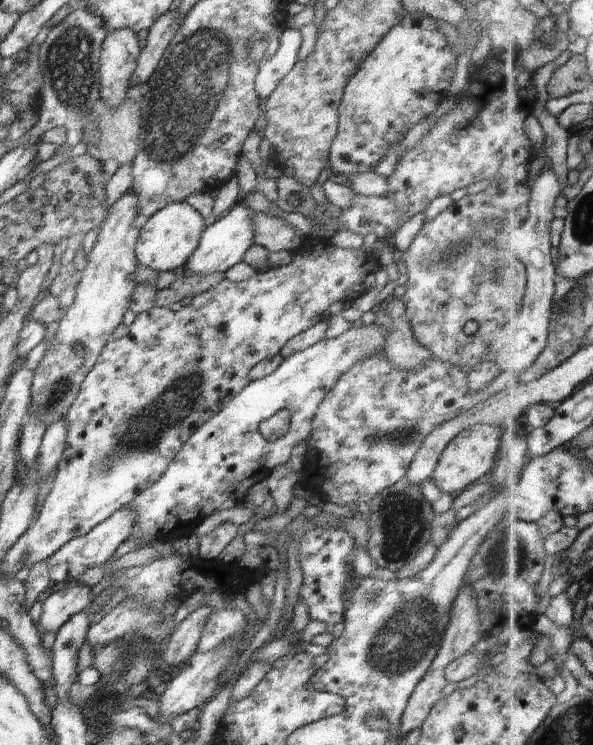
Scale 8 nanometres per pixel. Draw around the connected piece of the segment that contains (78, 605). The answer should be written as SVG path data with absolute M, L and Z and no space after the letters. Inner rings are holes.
M83 584L66 586L54 592L42 603L43 612L37 631L42 628L46 632L57 630L72 618L72 615L88 611L93 602L92 587Z

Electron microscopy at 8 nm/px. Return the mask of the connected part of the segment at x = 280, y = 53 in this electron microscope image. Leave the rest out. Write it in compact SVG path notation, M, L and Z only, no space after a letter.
M284 28L279 38L276 54L266 58L259 66L255 80L255 89L259 97L266 98L280 84L298 61L298 50L302 44L302 35L298 29Z

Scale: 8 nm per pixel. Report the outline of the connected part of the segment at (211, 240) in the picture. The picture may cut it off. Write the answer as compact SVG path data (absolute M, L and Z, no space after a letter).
M241 201L232 207L232 210L222 216L210 227L205 227L200 242L194 251L194 254L188 259L182 270L185 274L209 275L214 273L223 273L232 268L236 263L242 262L246 251L255 242L255 228L253 227L253 215L255 210L251 209Z

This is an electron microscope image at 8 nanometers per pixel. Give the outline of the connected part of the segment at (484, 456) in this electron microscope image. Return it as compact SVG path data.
M472 425L461 430L446 446L431 479L445 493L459 494L469 485L486 480L497 457L502 428L494 425Z

